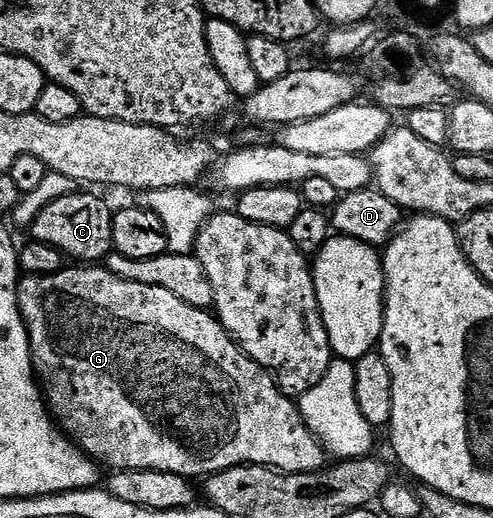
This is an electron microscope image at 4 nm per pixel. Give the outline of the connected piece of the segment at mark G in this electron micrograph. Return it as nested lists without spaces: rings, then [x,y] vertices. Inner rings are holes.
[[[67,266],[52,276],[24,275],[20,279],[18,293],[19,309],[27,323],[31,343],[31,361],[47,407],[64,433],[104,469],[121,472],[165,470],[169,474],[181,474],[188,478],[206,478],[214,472],[229,470],[242,464],[256,464],[274,468],[277,472],[301,474],[319,472],[328,463],[327,453],[323,451],[319,439],[307,429],[307,423],[303,420],[296,401],[279,391],[274,376],[239,349],[238,344],[210,311],[189,306],[189,302],[181,302],[181,298],[169,294],[169,290],[161,290],[161,286],[145,286],[141,282],[117,278],[103,266]]]

